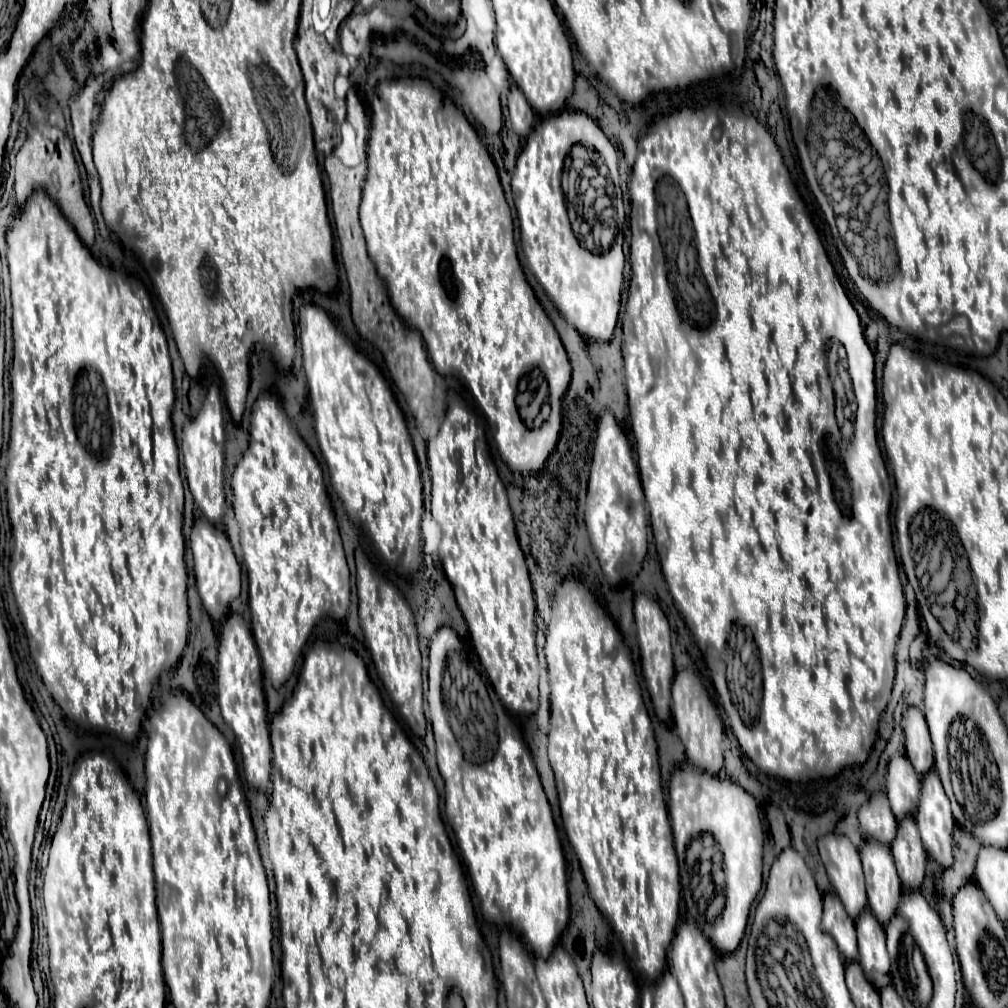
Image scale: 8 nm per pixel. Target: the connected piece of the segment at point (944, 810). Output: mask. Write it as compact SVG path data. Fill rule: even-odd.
M929 771L923 777L923 793L915 821L919 825L923 847L927 849L927 853L943 867L951 867L951 833L955 829L955 819L951 813L949 797L945 795L935 771Z

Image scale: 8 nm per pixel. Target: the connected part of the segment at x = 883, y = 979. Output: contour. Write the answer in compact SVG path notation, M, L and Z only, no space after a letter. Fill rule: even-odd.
M865 909L857 919L857 939L859 939L859 965L863 967L867 979L875 989L883 989L891 983L891 961L885 949L885 929L875 921L875 915Z

